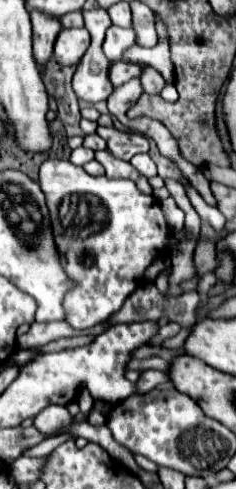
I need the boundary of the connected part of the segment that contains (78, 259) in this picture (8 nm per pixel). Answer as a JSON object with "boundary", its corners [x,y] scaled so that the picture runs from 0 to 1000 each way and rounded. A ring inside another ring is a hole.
{"boundary":[[[191,325],[165,350],[165,378],[199,403],[225,481],[242,489],[242,509],[258,513],[258,542],[275,542],[301,571],[326,571],[326,587],[275,607],[275,628],[292,628],[284,661],[318,673],[436,661],[521,628],[538,607],[597,583],[623,546],[716,505],[716,456],[682,419],[648,399],[597,395],[547,366],[462,366],[445,358],[394,362],[360,354],[352,342],[275,325]]]}

